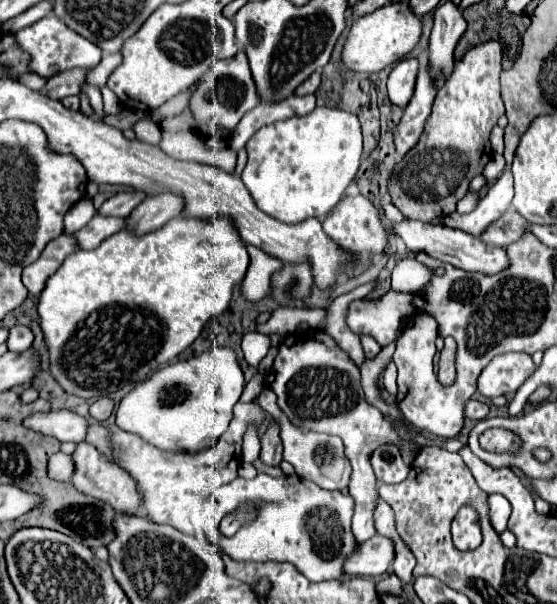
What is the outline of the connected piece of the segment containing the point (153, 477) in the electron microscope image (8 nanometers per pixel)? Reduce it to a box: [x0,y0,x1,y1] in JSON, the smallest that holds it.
[106,400,266,538]

